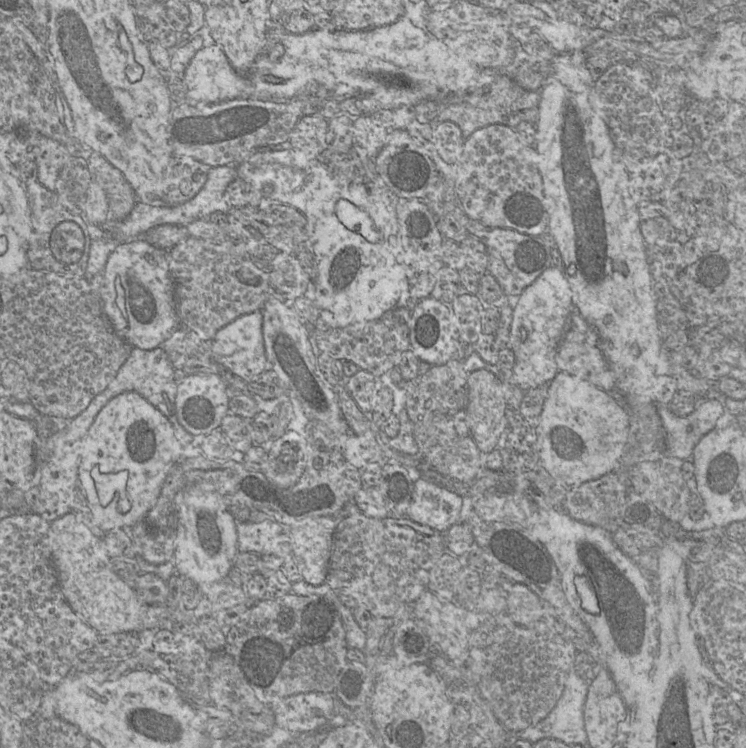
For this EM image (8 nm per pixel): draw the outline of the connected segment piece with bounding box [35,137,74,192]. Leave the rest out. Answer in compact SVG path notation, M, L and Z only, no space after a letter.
M41 137L35 158L37 181L50 191L56 192L59 173L72 154L74 153L60 142Z

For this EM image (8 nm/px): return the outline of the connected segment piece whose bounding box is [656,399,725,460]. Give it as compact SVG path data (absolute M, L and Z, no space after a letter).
M721 399L699 401L695 410L685 417L676 416L668 405L656 404L656 407L665 432L665 452L668 456L680 460L687 460L692 456L696 444L716 427L717 420L725 412Z

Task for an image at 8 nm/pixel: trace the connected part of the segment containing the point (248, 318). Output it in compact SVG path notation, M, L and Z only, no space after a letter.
M262 310L241 315L217 331L211 340L213 360L243 380L251 380L269 367L263 337Z

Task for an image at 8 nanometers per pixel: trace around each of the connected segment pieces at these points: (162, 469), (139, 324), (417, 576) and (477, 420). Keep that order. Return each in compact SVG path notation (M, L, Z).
M135 391L123 392L112 398L98 413L94 419L88 434L84 441L82 456L78 467L78 490L83 491L86 502L92 512L93 523L102 531L110 531L111 529L122 526L123 528L131 529L139 520L141 520L156 504L160 495L163 482L169 473L170 469L182 458L183 445L175 436L174 427L168 418L142 395Z
M133 239L114 249L103 270L101 300L104 312L117 335L134 348L161 347L179 326L175 284L167 251L142 239Z
M348 501L334 515L335 530L328 562L326 583L334 591L343 591L352 596L358 605L363 605L373 617L392 617L404 605L413 605L420 595L428 590L431 571L439 558L447 551L444 533L411 521L408 517L376 519L365 516L354 501Z
M477 369L467 378L467 424L477 447L482 453L490 453L508 434L507 403L504 385L487 369Z

